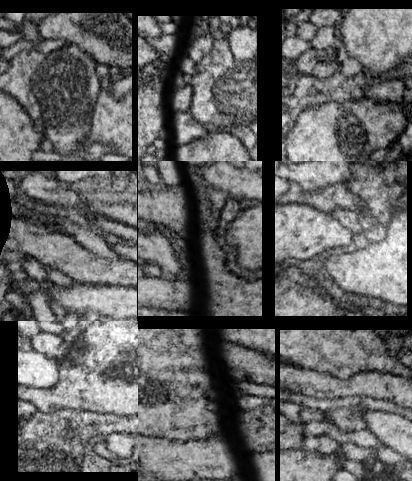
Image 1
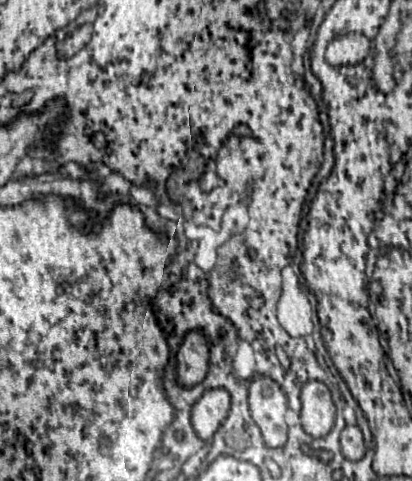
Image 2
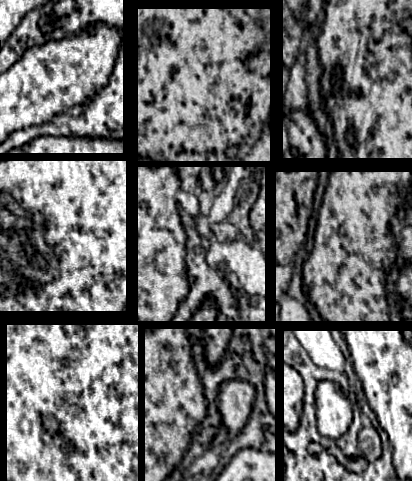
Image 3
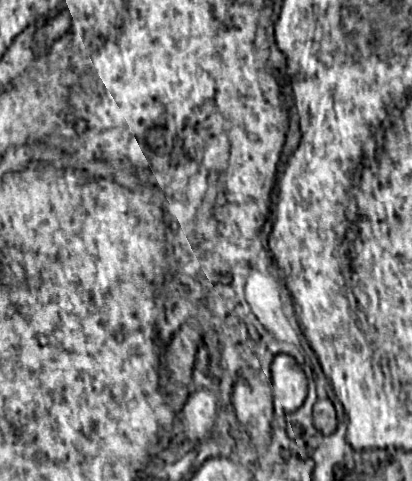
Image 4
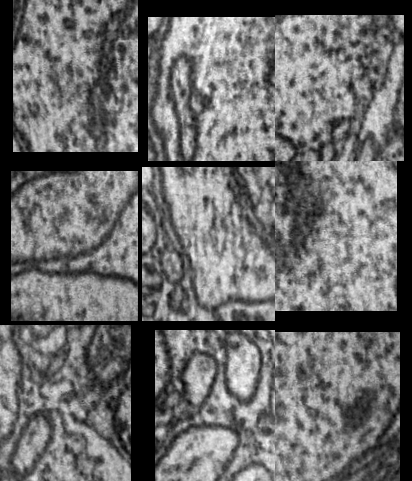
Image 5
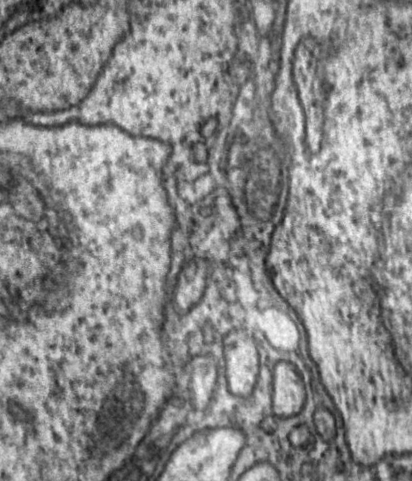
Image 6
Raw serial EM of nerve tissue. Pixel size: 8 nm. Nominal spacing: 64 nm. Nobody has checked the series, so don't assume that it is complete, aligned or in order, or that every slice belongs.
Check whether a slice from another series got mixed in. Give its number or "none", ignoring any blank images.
1

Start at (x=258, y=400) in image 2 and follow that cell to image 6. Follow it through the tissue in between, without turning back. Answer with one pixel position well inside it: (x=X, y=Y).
(x=241, y=351)

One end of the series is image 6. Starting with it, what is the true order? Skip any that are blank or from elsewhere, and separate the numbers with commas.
6, 5, 3, 4, 2

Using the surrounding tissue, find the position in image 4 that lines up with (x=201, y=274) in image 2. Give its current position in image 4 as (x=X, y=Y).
(x=183, y=280)

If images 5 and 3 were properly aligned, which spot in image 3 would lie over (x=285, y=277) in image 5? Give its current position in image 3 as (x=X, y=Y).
(x=78, y=332)

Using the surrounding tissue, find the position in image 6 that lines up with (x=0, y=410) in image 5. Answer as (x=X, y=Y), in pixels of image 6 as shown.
(x=151, y=263)

